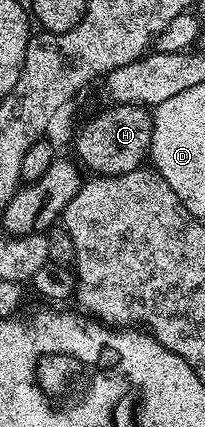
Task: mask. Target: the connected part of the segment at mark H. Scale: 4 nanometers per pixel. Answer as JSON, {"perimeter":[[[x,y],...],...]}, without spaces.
{"perimeter":[[[109,104],[109,107],[97,113],[80,128],[75,138],[74,155],[94,175],[118,176],[130,173],[144,165],[152,134],[152,113],[144,105]]]}

